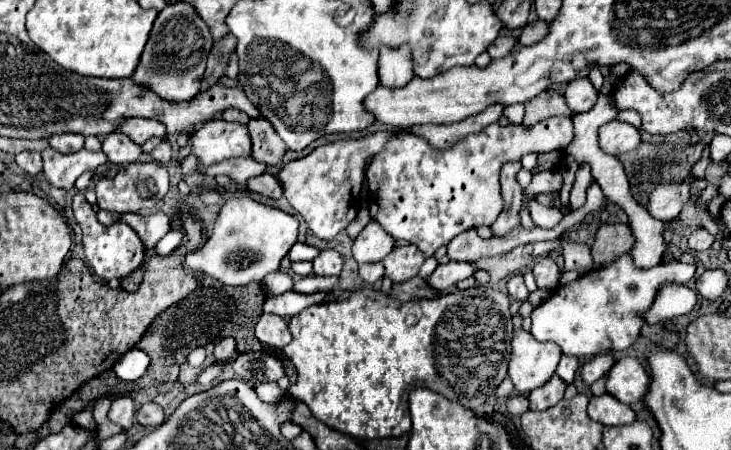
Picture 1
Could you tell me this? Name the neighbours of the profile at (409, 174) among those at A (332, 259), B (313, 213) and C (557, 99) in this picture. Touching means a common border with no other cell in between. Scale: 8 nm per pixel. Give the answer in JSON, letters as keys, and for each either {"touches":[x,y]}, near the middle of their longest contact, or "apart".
{"A":"apart","B":{"touches":[378,152]},"C":{"touches":[545,118]}}

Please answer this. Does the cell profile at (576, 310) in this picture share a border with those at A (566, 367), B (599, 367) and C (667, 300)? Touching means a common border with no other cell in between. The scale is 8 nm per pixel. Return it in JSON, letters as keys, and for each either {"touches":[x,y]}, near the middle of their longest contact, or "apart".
{"A":{"touches":[571,355]},"B":{"touches":[597,354]},"C":{"touches":[651,304]}}

